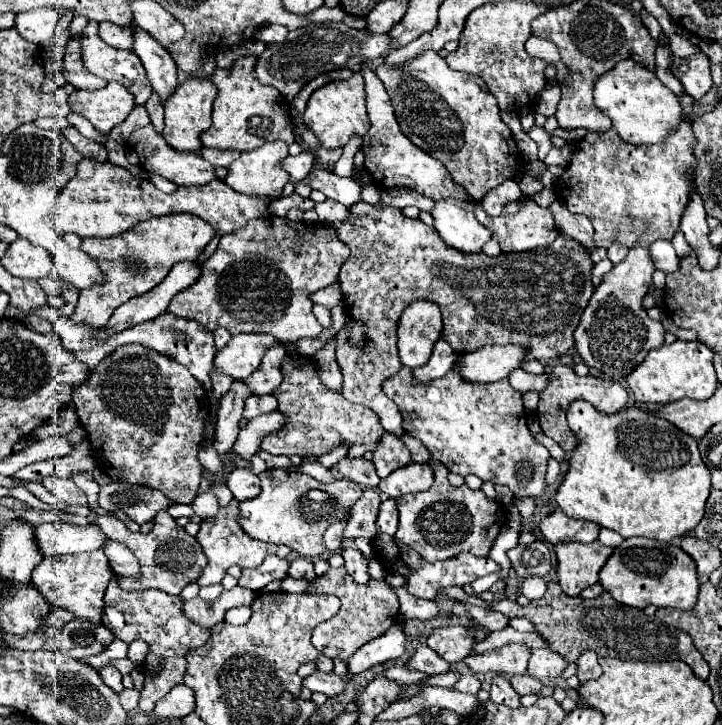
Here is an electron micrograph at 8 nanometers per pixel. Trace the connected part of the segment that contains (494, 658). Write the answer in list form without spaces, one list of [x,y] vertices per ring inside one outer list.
[[[505,644],[503,648],[485,652],[481,656],[469,654],[467,658],[463,658],[463,662],[477,674],[515,676],[527,672],[529,656],[531,650],[525,644]]]

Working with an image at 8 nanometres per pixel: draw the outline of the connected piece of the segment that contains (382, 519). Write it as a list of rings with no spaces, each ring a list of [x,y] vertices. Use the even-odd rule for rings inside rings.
[[[391,498],[381,502],[375,524],[377,524],[377,536],[393,536],[397,532],[397,506]]]

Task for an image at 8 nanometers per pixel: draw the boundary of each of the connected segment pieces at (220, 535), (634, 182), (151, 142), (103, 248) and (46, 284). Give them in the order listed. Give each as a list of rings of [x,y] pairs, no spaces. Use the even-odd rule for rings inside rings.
[[[233,500],[227,508],[219,510],[213,518],[207,518],[201,522],[201,530],[197,534],[197,542],[201,544],[203,552],[207,554],[207,568],[203,570],[203,574],[199,576],[199,586],[209,586],[209,584],[217,584],[221,582],[221,578],[225,576],[227,568],[237,564],[241,568],[255,568],[259,566],[269,554],[275,554],[279,558],[289,558],[291,554],[291,548],[289,546],[275,546],[275,544],[265,544],[265,542],[259,542],[259,540],[253,540],[249,538],[243,528],[239,528],[237,524],[237,514],[239,514],[239,508],[237,508],[237,500]]]
[[[683,122],[675,134],[671,134],[665,142],[653,146],[635,146],[619,138],[619,134],[611,128],[603,134],[587,134],[583,140],[575,142],[573,158],[565,168],[567,182],[561,184],[561,200],[569,208],[571,214],[583,214],[591,220],[595,228],[595,244],[609,248],[613,242],[623,246],[649,246],[655,240],[671,240],[679,230],[679,220],[691,198],[691,180],[695,172],[695,136],[689,122]]]
[[[151,124],[145,126],[145,128],[135,130],[129,136],[129,148],[133,148],[139,154],[143,170],[159,174],[159,176],[175,182],[177,186],[203,186],[203,184],[207,184],[207,182],[211,182],[211,180],[217,178],[215,176],[215,168],[211,164],[207,164],[201,158],[201,154],[189,154],[189,152],[177,152],[177,150],[173,150],[171,146],[167,146],[165,138],[153,130]]]
[[[171,214],[141,222],[115,238],[83,238],[81,250],[99,262],[103,286],[91,286],[79,292],[79,304],[71,320],[85,322],[91,328],[103,328],[117,306],[153,290],[163,282],[175,262],[197,260],[213,236],[215,230],[201,218],[195,218],[193,214]]]
[[[43,278],[43,280],[39,280],[39,284],[41,284],[43,292],[47,294],[47,298],[57,296],[57,294],[61,294],[61,290],[63,290],[63,284],[61,284],[59,280],[55,280],[55,278]]]

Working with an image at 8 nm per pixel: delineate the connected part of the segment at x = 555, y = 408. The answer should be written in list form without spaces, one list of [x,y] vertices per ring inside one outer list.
[[[555,364],[555,368],[549,374],[549,384],[547,384],[547,388],[543,388],[543,392],[539,392],[539,396],[541,396],[541,400],[539,400],[539,406],[537,406],[537,418],[541,422],[541,430],[549,438],[553,438],[565,452],[571,452],[577,446],[575,434],[569,430],[567,418],[565,418],[571,402],[585,400],[585,402],[593,404],[603,414],[619,412],[627,404],[627,392],[621,384],[605,382],[605,380],[595,378],[595,376],[577,376],[573,372],[573,368],[569,368],[565,364]]]

